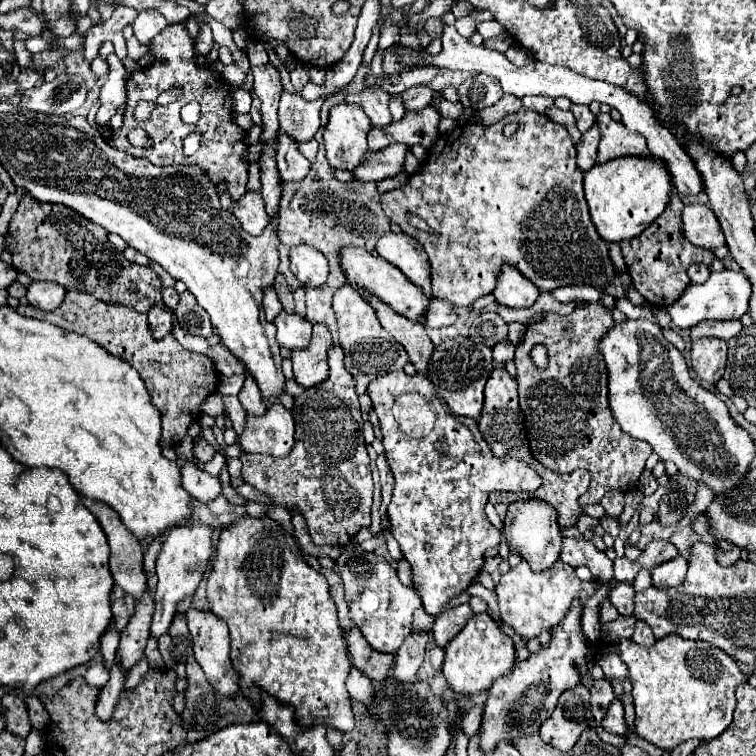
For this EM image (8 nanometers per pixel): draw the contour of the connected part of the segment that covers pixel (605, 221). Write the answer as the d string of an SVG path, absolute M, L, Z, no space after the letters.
M623 156L607 164L595 164L585 172L585 200L591 210L591 220L599 230L599 236L607 242L621 242L639 236L655 218L663 214L671 200L673 180L667 172L667 164L651 156L651 160L639 160L639 156Z

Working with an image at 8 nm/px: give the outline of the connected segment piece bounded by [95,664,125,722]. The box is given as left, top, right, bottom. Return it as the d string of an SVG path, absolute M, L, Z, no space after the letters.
M113 664L113 668L111 668L111 678L109 678L109 682L105 684L105 688L103 688L101 696L99 696L97 708L95 708L95 714L97 714L97 718L99 718L101 722L109 722L109 720L111 720L113 710L115 710L115 704L117 704L117 698L119 698L121 690L123 690L123 682L125 682L123 672L119 672L119 668L115 668L115 664Z

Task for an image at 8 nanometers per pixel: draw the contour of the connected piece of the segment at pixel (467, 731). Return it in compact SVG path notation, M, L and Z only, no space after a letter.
M475 704L467 710L467 714L461 720L461 732L467 738L473 738L479 732L479 724L481 724L481 712L483 712L483 704Z

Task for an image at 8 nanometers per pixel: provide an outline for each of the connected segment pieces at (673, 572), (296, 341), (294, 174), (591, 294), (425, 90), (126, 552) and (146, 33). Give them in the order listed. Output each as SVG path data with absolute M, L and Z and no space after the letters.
M677 556L675 560L669 560L667 564L659 564L659 568L651 570L653 586L661 590L683 584L685 574L687 574L687 560L683 556Z
M281 312L275 318L275 326L277 326L277 342L283 348L289 350L307 348L307 344L311 342L311 322L297 314Z
M279 136L277 170L285 182L299 182L309 174L311 162L297 150L297 142L289 136Z
M563 286L563 288L555 288L555 292L551 292L551 296L559 302L577 302L577 300L587 300L587 302L595 302L601 298L601 292L589 286Z
M425 84L413 86L413 88L409 88L409 90L403 92L405 108L407 108L407 110L421 110L421 108L425 108L425 106L431 104L433 96L435 96L435 90L433 90L433 88L429 88L429 86L425 86Z
M81 496L81 500L93 512L93 516L99 520L99 524L107 536L107 542L111 548L109 568L111 568L111 574L115 578L115 584L121 586L127 594L131 594L137 600L143 594L143 590L147 590L147 578L145 578L145 570L143 570L143 548L139 544L139 540L135 540L135 536L131 536L127 526L119 520L117 512L111 510L107 504L99 504L95 500L91 502L91 498L83 498L83 496Z
M141 10L139 16L133 22L133 32L135 32L135 38L141 44L149 44L165 26L167 26L167 20L163 18L161 12L157 12L157 10Z

